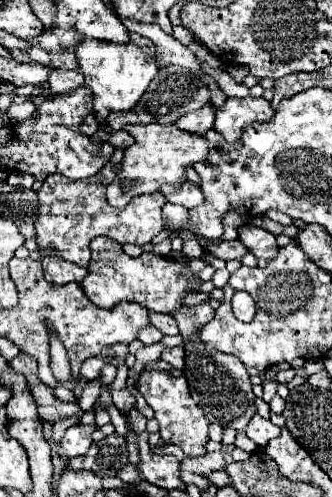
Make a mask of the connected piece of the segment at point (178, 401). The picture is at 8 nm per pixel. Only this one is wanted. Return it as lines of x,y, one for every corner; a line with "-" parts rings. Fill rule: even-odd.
144,371
140,375
138,391
146,399
146,403
154,409
154,417
160,423
162,445
178,445
188,457
198,457
206,453
210,421
204,417
204,413
198,409
198,405
190,397
188,383
182,375
170,377
166,371

